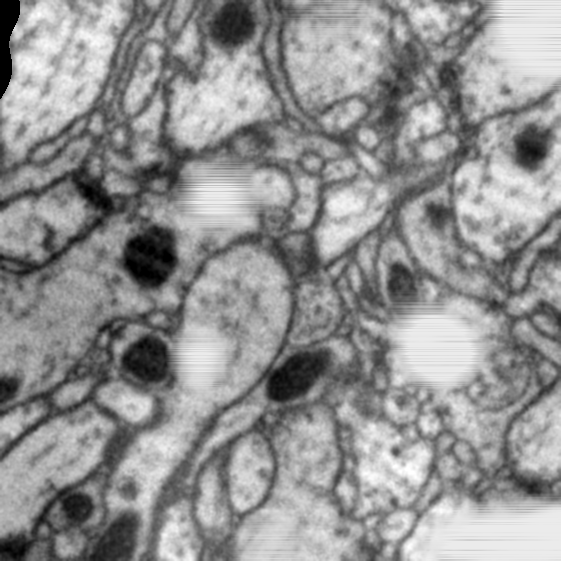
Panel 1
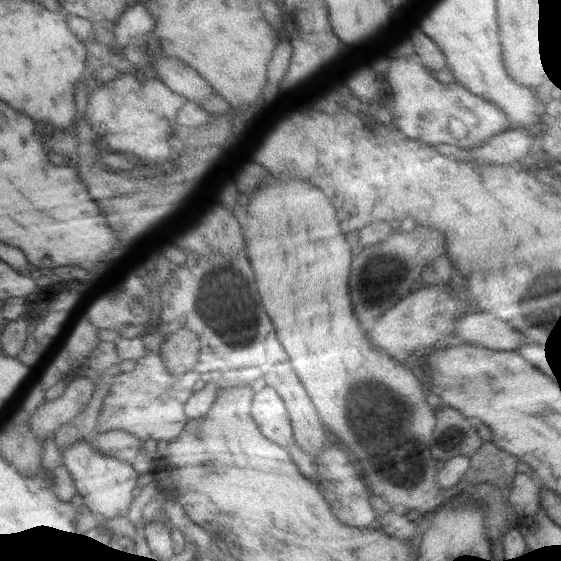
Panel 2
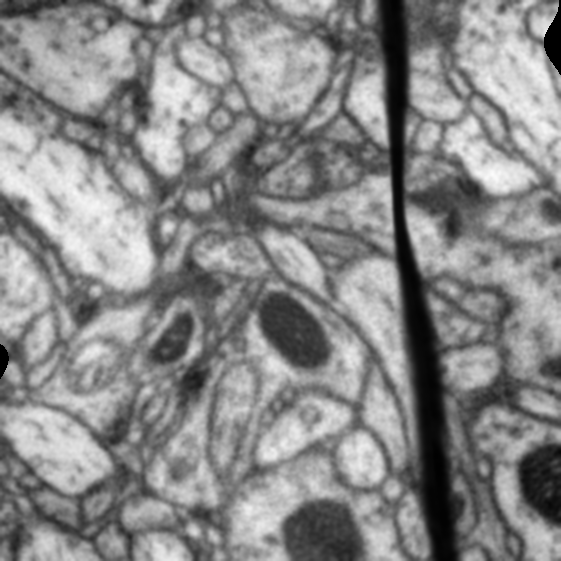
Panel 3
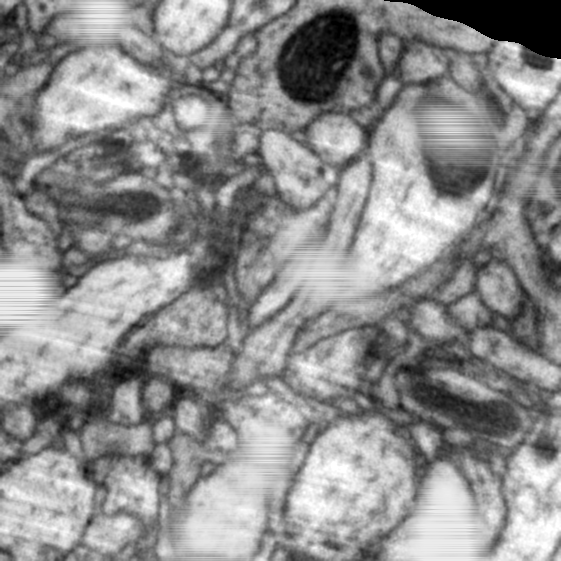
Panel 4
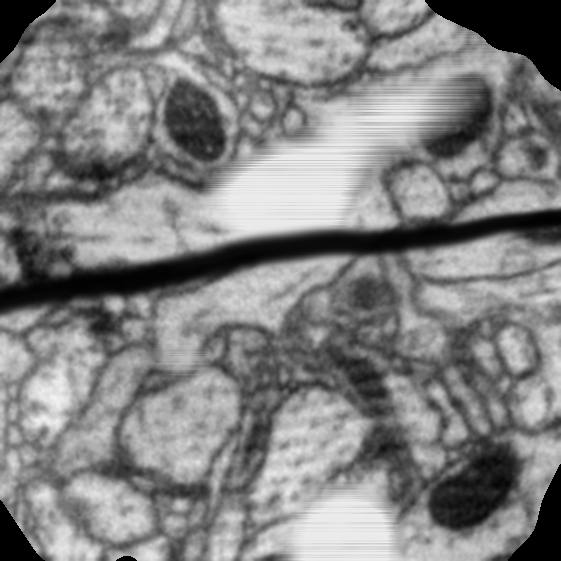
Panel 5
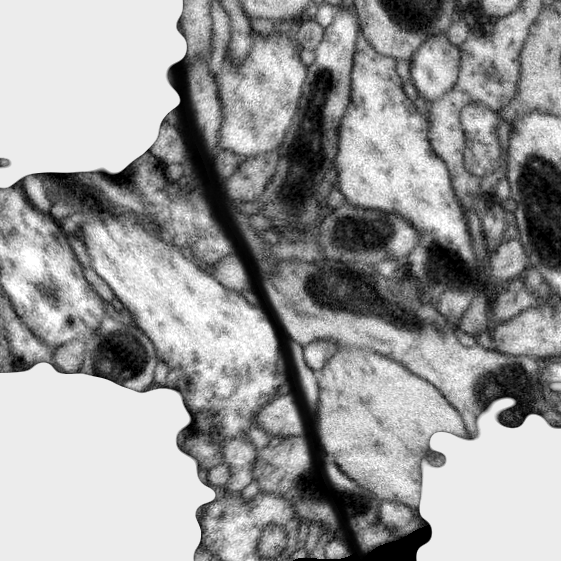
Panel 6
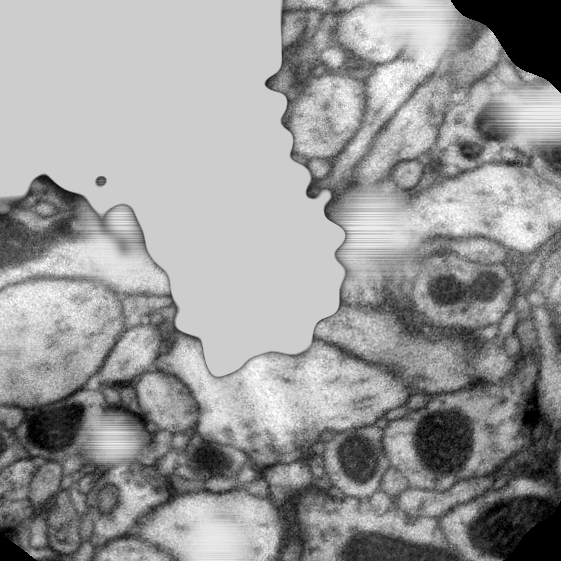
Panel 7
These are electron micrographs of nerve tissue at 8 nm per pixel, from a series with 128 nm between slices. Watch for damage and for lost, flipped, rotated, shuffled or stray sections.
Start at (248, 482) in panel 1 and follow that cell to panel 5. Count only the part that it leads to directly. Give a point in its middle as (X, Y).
(418, 190)

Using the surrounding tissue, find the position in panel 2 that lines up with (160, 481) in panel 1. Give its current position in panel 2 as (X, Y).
(363, 429)

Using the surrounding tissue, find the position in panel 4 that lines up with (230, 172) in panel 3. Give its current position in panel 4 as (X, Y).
(187, 413)

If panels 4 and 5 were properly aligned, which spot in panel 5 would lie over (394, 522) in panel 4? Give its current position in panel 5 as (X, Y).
(291, 510)

